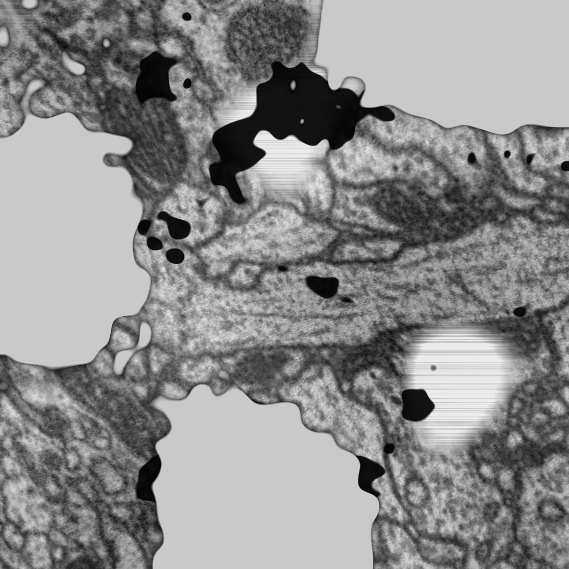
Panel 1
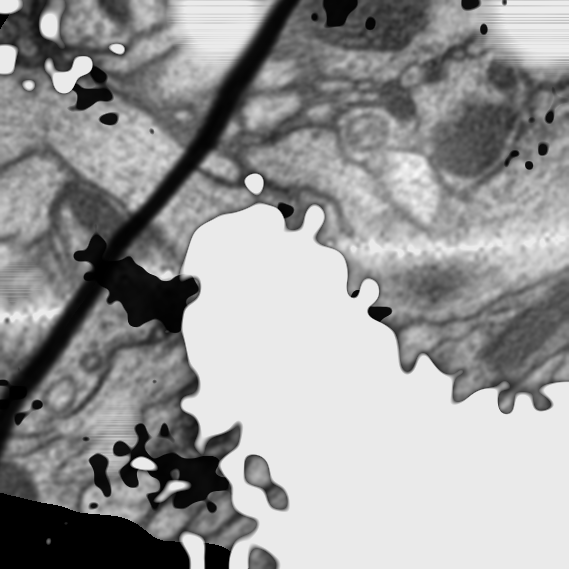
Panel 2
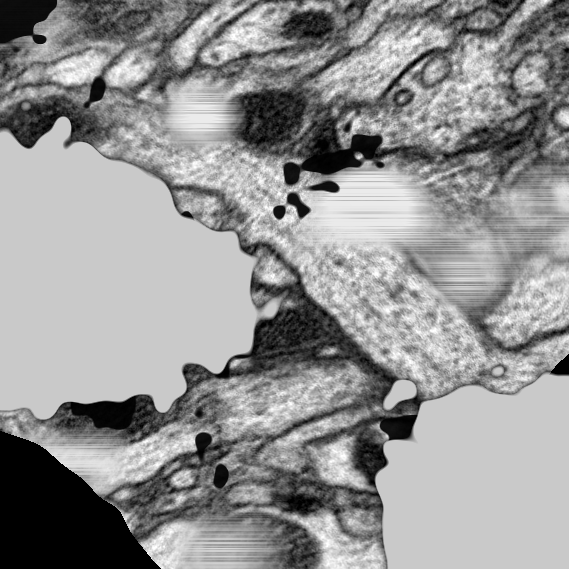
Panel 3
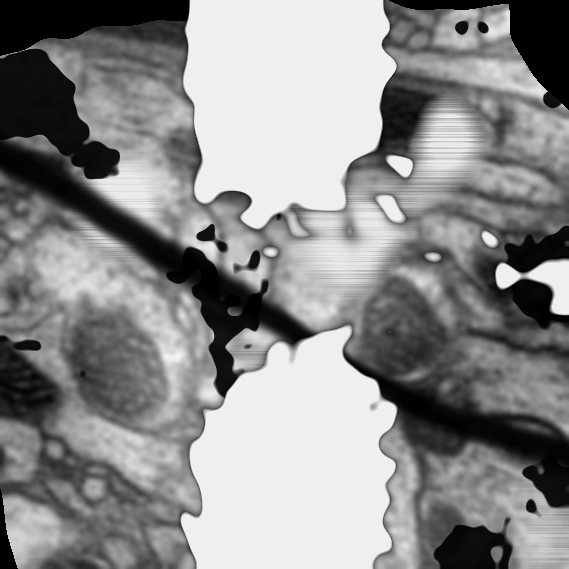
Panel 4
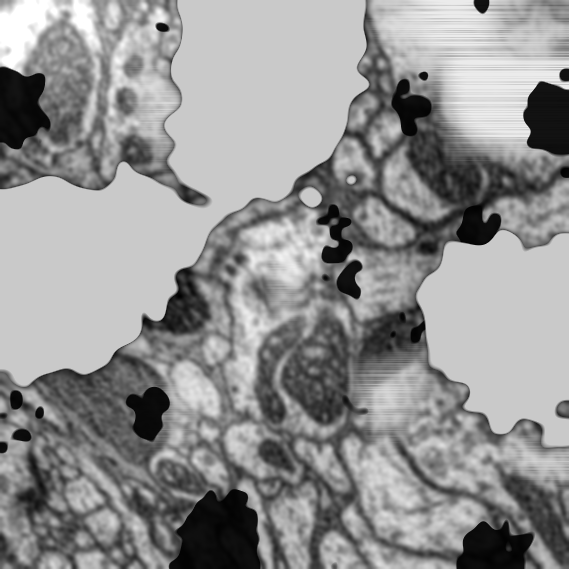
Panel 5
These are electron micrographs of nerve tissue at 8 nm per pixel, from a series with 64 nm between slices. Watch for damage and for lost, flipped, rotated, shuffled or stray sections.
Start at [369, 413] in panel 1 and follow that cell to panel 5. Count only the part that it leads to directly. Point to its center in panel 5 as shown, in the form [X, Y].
[449, 525]

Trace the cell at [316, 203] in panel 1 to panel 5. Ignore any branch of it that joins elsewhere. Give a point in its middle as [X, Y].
[353, 169]

